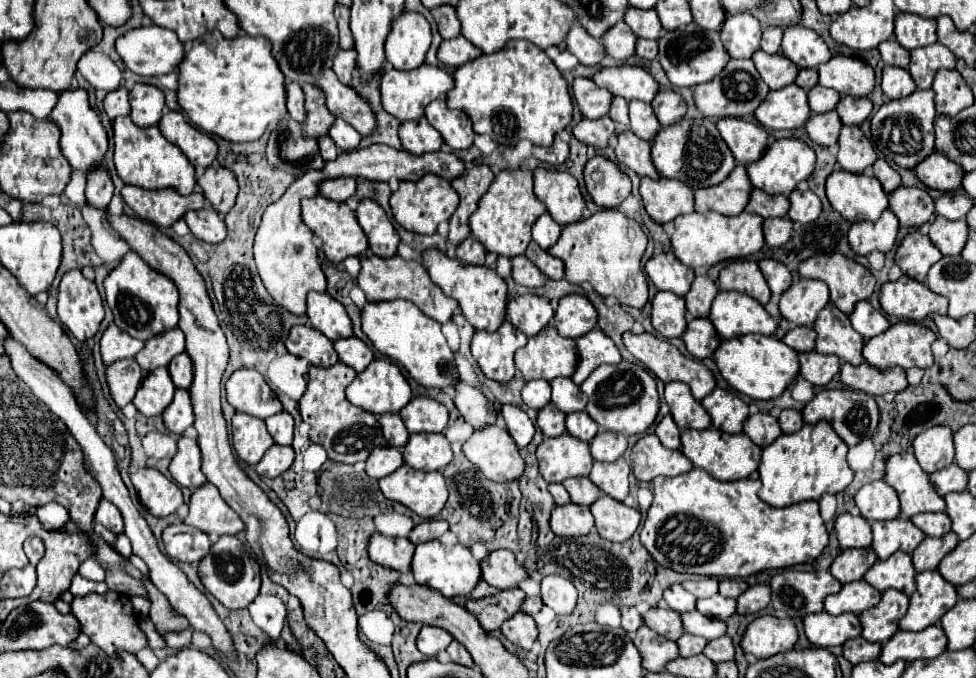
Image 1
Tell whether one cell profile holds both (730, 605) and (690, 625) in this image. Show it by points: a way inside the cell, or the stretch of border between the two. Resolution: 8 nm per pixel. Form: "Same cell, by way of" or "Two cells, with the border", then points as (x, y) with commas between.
Two cells, with the border (696, 609), (699, 612), (701, 612), (701, 614), (706, 614), (707, 616), (714, 616), (715, 618), (720, 618), (721, 620), (726, 621)

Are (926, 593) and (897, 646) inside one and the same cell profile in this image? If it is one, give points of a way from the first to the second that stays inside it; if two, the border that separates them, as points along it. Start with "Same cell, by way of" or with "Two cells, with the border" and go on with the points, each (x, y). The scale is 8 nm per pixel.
Two cells, with the border (900, 629), (918, 632), (919, 630), (924, 630), (925, 628), (927, 628), (927, 626), (932, 626), (933, 624), (940, 625)

